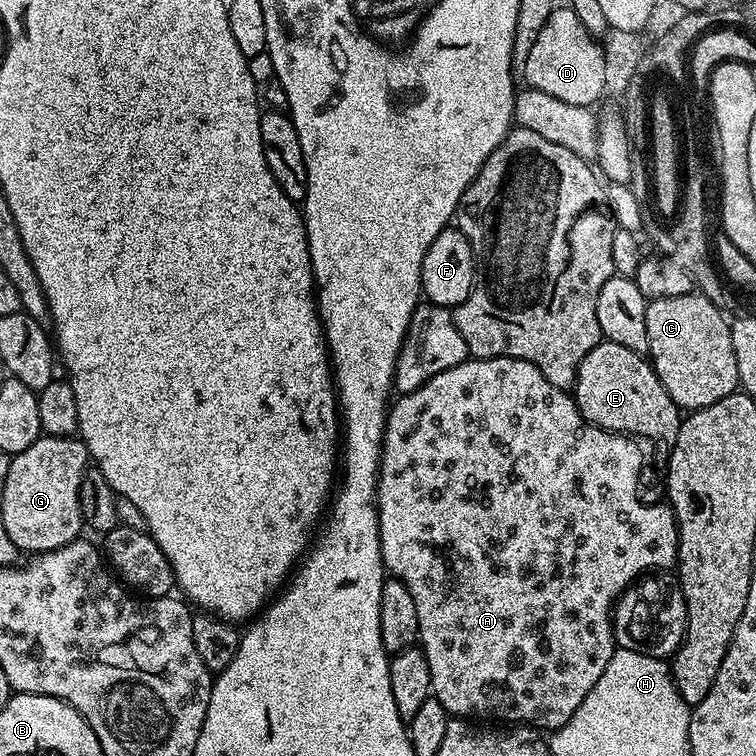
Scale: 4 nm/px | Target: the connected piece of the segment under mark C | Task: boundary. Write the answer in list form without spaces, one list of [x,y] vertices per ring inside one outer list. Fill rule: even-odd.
[[[695,291],[682,294],[678,298],[658,298],[649,300],[646,306],[646,342],[647,359],[652,369],[658,374],[662,386],[670,394],[670,398],[681,410],[705,408],[737,391],[740,375],[738,374],[738,358],[734,356],[732,341],[732,325],[729,317],[710,298]]]

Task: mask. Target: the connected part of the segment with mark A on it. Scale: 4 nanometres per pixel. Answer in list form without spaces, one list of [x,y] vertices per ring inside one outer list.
[[[495,356],[495,357],[494,357],[494,358],[490,358],[490,359],[489,359],[489,360],[477,360],[477,359],[475,359],[475,358],[469,358],[469,359],[466,359],[466,360],[463,360],[463,362],[462,362],[462,363],[460,363],[460,364],[459,364],[459,365],[458,365],[458,366],[454,366],[454,367],[453,367],[453,368],[451,368],[451,369],[450,369],[450,370],[442,370],[442,374],[434,374],[434,378],[430,378],[430,382],[426,382],[426,383],[425,383],[425,384],[423,384],[423,385],[422,385],[422,386],[418,386],[418,390],[414,390],[414,391],[413,391],[413,392],[411,392],[411,393],[410,393],[410,394],[406,394],[406,395],[405,395],[405,396],[400,396],[400,397],[399,397],[399,399],[397,399],[397,401],[398,401],[398,402],[397,402],[397,404],[396,404],[396,401],[395,401],[395,403],[393,403],[393,404],[392,404],[392,405],[391,405],[391,407],[389,407],[389,409],[388,409],[388,420],[387,420],[387,422],[386,422],[386,423],[384,423],[384,445],[383,445],[383,446],[382,446],[382,450],[381,450],[381,451],[380,451],[380,477],[379,477],[379,478],[378,478],[378,482],[377,482],[377,483],[376,483],[376,513],[377,513],[377,514],[378,514],[378,526],[379,526],[379,527],[380,527],[380,545],[381,545],[381,546],[382,546],[382,558],[383,558],[383,559],[384,559],[384,567],[385,567],[385,569],[387,569],[387,571],[388,571],[388,572],[389,572],[389,573],[391,573],[391,575],[392,575],[392,576],[393,576],[393,577],[395,577],[395,579],[398,579],[398,580],[400,580],[400,581],[402,581],[402,582],[403,582],[403,583],[404,583],[404,585],[405,585],[405,586],[406,586],[406,590],[410,590],[410,595],[411,595],[411,596],[412,596],[412,597],[413,597],[413,598],[414,598],[414,606],[415,606],[415,608],[416,608],[416,609],[417,609],[417,610],[418,610],[418,630],[419,630],[419,631],[420,631],[420,634],[419,634],[419,637],[418,637],[418,644],[419,644],[419,647],[421,647],[421,648],[423,648],[423,649],[424,649],[424,653],[425,653],[425,654],[426,654],[426,662],[427,662],[427,663],[428,663],[428,665],[429,665],[429,666],[430,666],[430,678],[431,678],[431,679],[432,679],[432,696],[433,696],[433,697],[434,697],[434,699],[436,699],[436,700],[437,700],[437,701],[438,701],[438,702],[442,702],[442,706],[443,706],[443,707],[444,707],[444,709],[445,709],[445,710],[446,710],[446,711],[447,711],[447,712],[448,712],[448,715],[449,715],[449,717],[452,717],[452,718],[467,718],[467,719],[468,719],[468,720],[469,720],[469,721],[472,721],[472,722],[496,722],[496,721],[492,721],[492,720],[505,720],[505,722],[506,722],[506,723],[505,723],[505,725],[508,725],[508,726],[531,726],[531,727],[533,727],[533,728],[535,728],[535,729],[537,729],[537,730],[545,730],[545,729],[544,729],[544,728],[548,728],[548,729],[547,729],[547,730],[555,730],[555,729],[558,729],[558,728],[561,728],[561,727],[562,727],[562,726],[566,726],[566,722],[570,722],[570,718],[571,718],[571,717],[572,717],[572,715],[573,715],[573,714],[574,714],[574,710],[578,710],[578,706],[582,706],[582,698],[586,698],[586,694],[590,694],[590,690],[594,690],[594,682],[598,682],[598,678],[602,678],[602,670],[606,670],[606,662],[610,662],[610,658],[611,658],[611,657],[612,657],[612,655],[613,655],[613,654],[614,654],[614,653],[615,653],[615,652],[616,652],[616,650],[617,650],[617,647],[618,647],[618,645],[617,645],[617,642],[616,642],[616,633],[615,633],[615,631],[614,631],[614,629],[613,629],[613,627],[612,627],[612,617],[613,617],[613,612],[614,612],[614,609],[615,609],[615,606],[616,606],[616,601],[617,601],[617,600],[619,600],[619,599],[620,599],[620,596],[621,596],[621,595],[622,595],[622,594],[623,594],[623,593],[624,593],[624,591],[625,591],[625,590],[626,590],[626,589],[627,589],[627,588],[631,588],[631,587],[632,587],[632,585],[633,585],[633,584],[635,584],[635,583],[637,583],[637,581],[639,581],[639,579],[640,579],[640,577],[641,577],[641,576],[643,576],[643,575],[645,575],[645,573],[647,573],[647,572],[648,572],[648,571],[649,571],[649,570],[668,570],[668,569],[671,569],[671,567],[670,567],[670,566],[671,566],[671,564],[672,564],[672,567],[673,567],[673,565],[675,565],[675,564],[676,564],[676,563],[677,563],[677,559],[676,559],[676,555],[677,555],[677,554],[678,554],[678,544],[679,544],[679,543],[680,543],[680,535],[679,535],[679,534],[678,534],[678,526],[677,526],[677,525],[676,525],[676,515],[675,515],[675,514],[674,514],[674,513],[672,513],[672,509],[671,509],[671,507],[669,507],[669,505],[668,505],[668,504],[667,504],[667,503],[664,503],[664,502],[661,502],[661,504],[643,504],[643,502],[642,502],[642,501],[640,501],[640,471],[642,471],[642,470],[643,470],[643,468],[644,468],[644,456],[643,456],[643,454],[642,454],[642,453],[640,453],[640,448],[639,448],[639,446],[638,446],[638,445],[636,445],[636,444],[639,444],[639,443],[637,443],[637,441],[636,441],[636,440],[635,440],[635,439],[632,439],[632,438],[629,438],[629,437],[627,437],[627,436],[625,436],[625,435],[623,435],[623,434],[621,434],[621,433],[619,433],[619,432],[608,432],[608,431],[606,431],[606,429],[604,429],[604,428],[599,428],[599,427],[598,427],[598,426],[594,426],[594,425],[593,425],[593,424],[592,424],[592,423],[591,423],[591,422],[589,422],[589,420],[584,420],[584,419],[583,419],[583,418],[582,418],[582,414],[581,414],[581,413],[580,413],[580,411],[579,411],[579,410],[578,410],[578,406],[577,406],[577,405],[576,405],[576,401],[575,401],[575,399],[573,399],[573,397],[572,397],[572,396],[571,396],[571,395],[569,395],[569,393],[568,393],[568,392],[567,392],[567,391],[565,391],[565,389],[562,389],[562,388],[559,388],[559,387],[558,387],[558,386],[554,386],[554,385],[553,385],[553,384],[552,384],[552,383],[551,383],[551,382],[550,382],[550,381],[549,381],[549,380],[548,380],[548,379],[547,379],[547,378],[546,378],[546,377],[544,377],[544,376],[543,376],[543,374],[541,374],[541,373],[540,373],[540,371],[538,371],[538,369],[536,369],[536,368],[535,368],[535,367],[534,367],[534,366],[530,366],[530,362],[522,362],[522,361],[521,361],[521,360],[519,360],[519,359],[518,359],[518,358],[510,358],[510,357],[509,357],[509,356]]]

